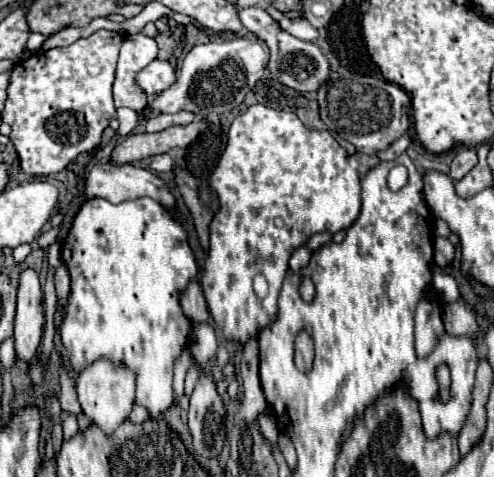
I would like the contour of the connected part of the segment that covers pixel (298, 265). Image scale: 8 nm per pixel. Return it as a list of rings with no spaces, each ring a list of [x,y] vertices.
[[[305,246],[297,248],[297,250],[291,254],[291,258],[289,258],[289,270],[291,270],[291,272],[301,270],[301,268],[309,262],[309,256],[311,256],[309,248],[305,248]]]

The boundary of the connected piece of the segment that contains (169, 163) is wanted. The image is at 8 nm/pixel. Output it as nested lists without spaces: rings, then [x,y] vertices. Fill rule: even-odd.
[[[169,154],[153,156],[153,162],[151,162],[151,170],[155,170],[155,172],[171,172],[171,170],[175,170],[175,166],[177,166],[177,160]]]

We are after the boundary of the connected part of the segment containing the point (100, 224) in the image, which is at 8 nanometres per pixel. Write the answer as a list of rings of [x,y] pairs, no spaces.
[[[91,198],[77,212],[69,232],[61,254],[63,264],[71,272],[71,294],[59,330],[69,364],[75,372],[81,372],[99,358],[127,366],[135,372],[137,380],[135,402],[147,406],[151,416],[161,416],[173,404],[173,362],[187,346],[191,334],[191,322],[179,304],[179,294],[197,276],[197,262],[187,244],[187,234],[183,226],[151,198],[121,204]]]

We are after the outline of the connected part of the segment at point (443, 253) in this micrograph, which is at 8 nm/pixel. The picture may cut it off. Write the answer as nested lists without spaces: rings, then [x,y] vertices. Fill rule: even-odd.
[[[437,238],[433,248],[435,248],[435,250],[433,250],[433,260],[435,260],[435,264],[447,266],[447,264],[453,262],[453,258],[455,258],[455,248],[453,248],[453,244],[451,244],[447,238]]]

